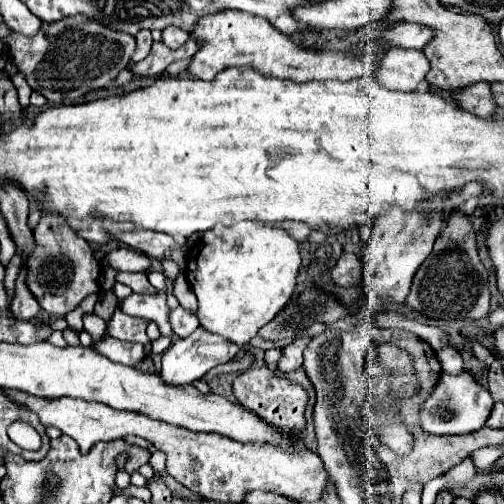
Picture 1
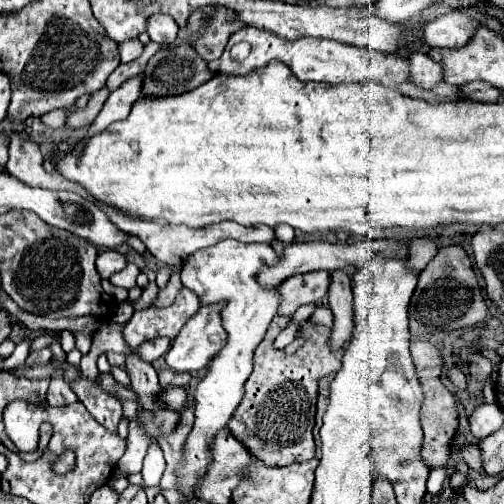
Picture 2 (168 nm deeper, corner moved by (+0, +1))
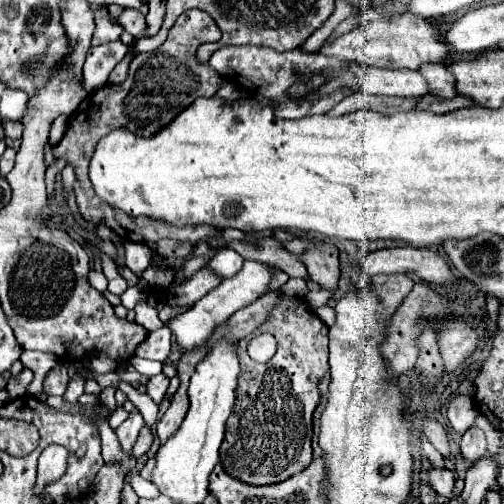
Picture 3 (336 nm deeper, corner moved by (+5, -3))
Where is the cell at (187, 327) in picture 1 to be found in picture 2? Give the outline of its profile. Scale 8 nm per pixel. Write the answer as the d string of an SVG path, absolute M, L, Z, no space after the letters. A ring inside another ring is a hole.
M183 287L173 305L135 311L133 317L123 325L123 339L129 347L135 347L135 341L147 341L153 337L175 339L187 319L199 311L199 307L201 303L197 295Z

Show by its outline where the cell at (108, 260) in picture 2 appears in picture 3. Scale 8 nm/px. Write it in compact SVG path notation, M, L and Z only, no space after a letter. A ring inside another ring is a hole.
M90 271L88 283L90 283L90 287L94 287L100 293L104 293L106 291L106 285L108 285L108 281L106 281L106 277L104 277L102 271Z

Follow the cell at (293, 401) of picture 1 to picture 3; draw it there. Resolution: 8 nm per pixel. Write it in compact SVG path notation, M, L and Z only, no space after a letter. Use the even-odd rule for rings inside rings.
M282 297L280 303L270 311L270 319L254 331L254 335L272 333L278 341L276 355L268 363L256 363L248 357L246 345L252 337L244 337L238 341L238 357L240 357L240 379L236 387L236 401L230 419L226 421L226 437L220 447L220 461L224 471L242 481L254 485L272 485L282 483L306 469L312 461L312 413L320 403L318 383L328 373L328 327L318 319L318 315L310 309L306 299L302 297Z

